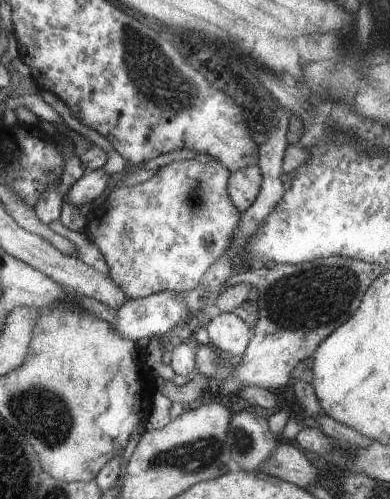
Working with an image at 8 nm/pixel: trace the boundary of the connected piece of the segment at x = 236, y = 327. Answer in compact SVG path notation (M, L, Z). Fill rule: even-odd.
M228 312L215 313L205 327L210 337L210 345L222 352L243 356L254 336L254 330L239 315Z

